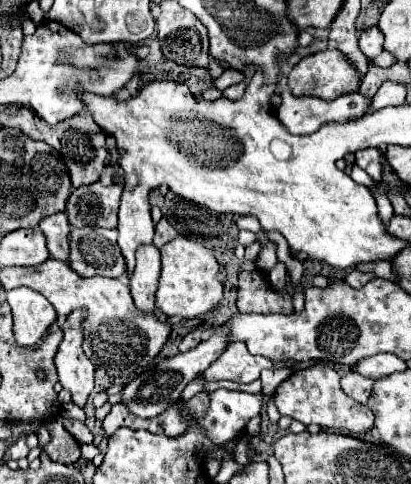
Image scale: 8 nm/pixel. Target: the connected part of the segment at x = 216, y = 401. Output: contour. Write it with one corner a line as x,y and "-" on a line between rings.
215,390
209,394
209,408
197,420
203,434
215,444
223,446
245,430
247,422
261,414
265,394
247,394
231,390

